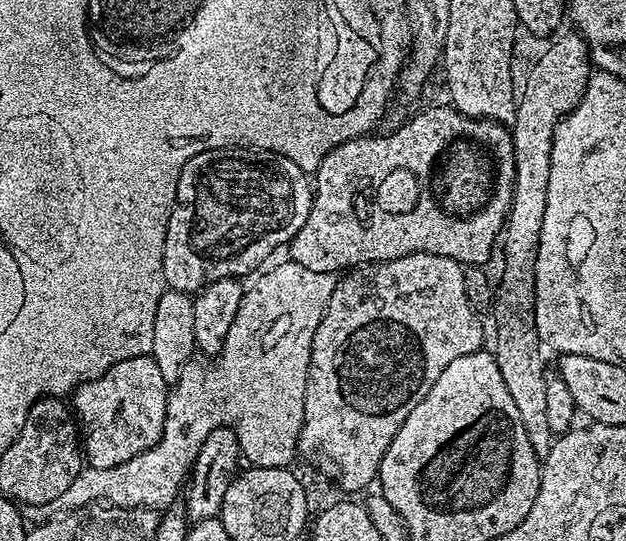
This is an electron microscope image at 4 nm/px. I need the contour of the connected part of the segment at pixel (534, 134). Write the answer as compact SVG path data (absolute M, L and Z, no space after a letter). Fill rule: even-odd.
M571 31L567 37L559 36L559 41L551 40L546 50L538 57L538 62L530 69L526 77L526 86L521 86L518 106L512 126L514 139L514 184L510 194L510 213L500 238L500 257L502 253L502 274L496 277L496 288L493 290L492 314L494 313L494 346L492 352L496 359L496 367L500 367L500 375L504 379L504 387L508 387L508 395L516 402L516 412L520 414L520 423L524 423L524 431L528 434L528 443L532 443L532 451L540 459L545 459L548 451L554 446L555 433L548 427L546 418L545 388L548 366L547 354L544 352L541 337L536 327L536 259L540 247L540 227L544 227L544 207L548 201L548 173L552 171L552 143L554 132L559 123L573 113L580 103L584 91L590 82L592 62L590 50L586 42L577 32Z

